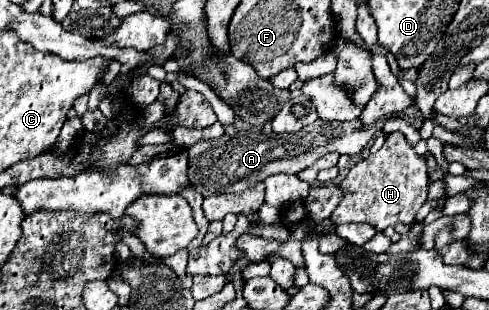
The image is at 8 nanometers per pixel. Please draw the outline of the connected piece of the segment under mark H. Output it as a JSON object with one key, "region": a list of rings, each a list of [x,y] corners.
{"region":[[[390,133],[378,153],[358,161],[342,179],[342,183],[338,183],[342,191],[342,201],[332,211],[330,219],[336,225],[370,223],[378,231],[396,225],[398,221],[412,225],[416,221],[418,209],[428,197],[428,181],[430,179],[426,161],[416,155],[402,133]]]}

